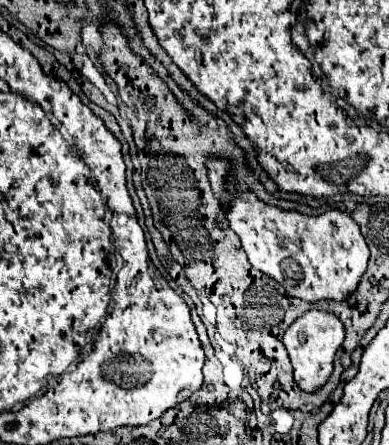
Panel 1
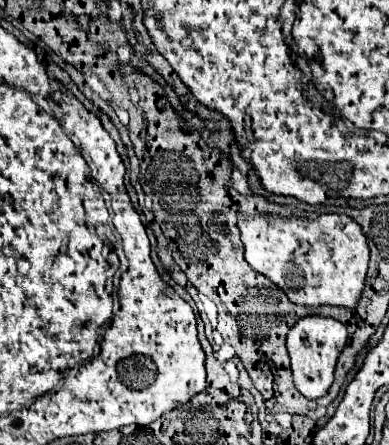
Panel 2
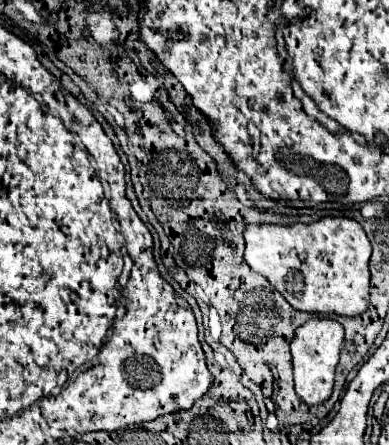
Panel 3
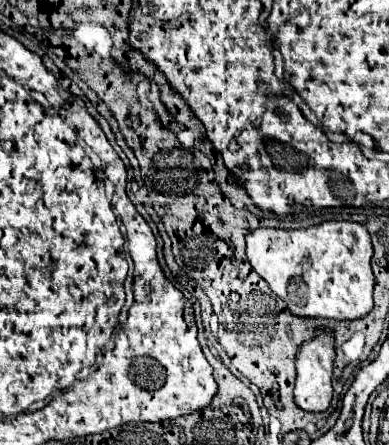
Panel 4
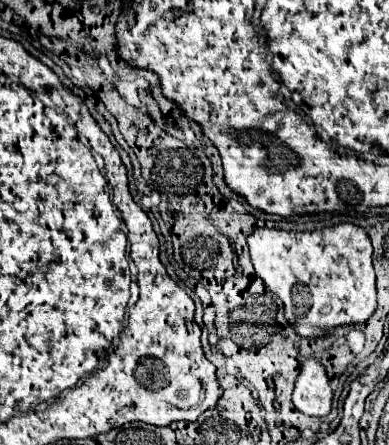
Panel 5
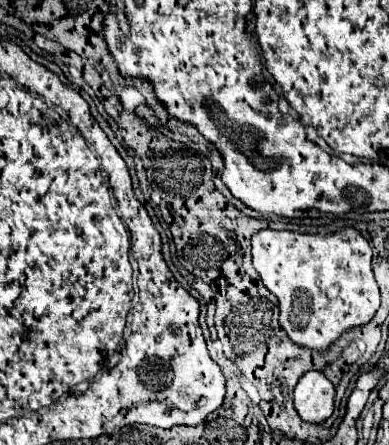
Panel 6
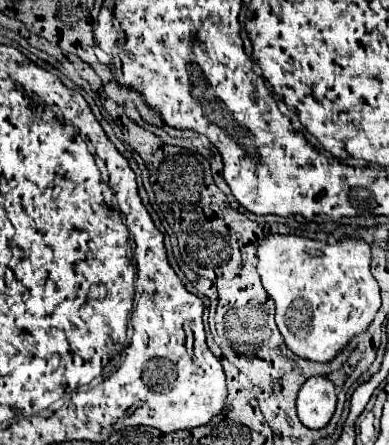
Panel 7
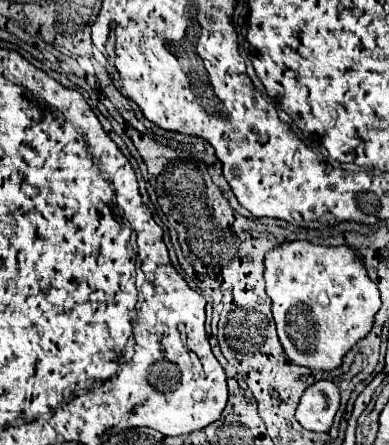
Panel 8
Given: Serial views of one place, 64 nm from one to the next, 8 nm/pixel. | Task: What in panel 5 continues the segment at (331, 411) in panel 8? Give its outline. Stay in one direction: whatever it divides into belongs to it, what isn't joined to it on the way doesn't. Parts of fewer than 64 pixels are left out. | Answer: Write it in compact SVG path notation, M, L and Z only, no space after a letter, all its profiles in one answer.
M308 356L302 362L292 400L294 406L308 416L326 416L330 412L332 388L318 356Z

